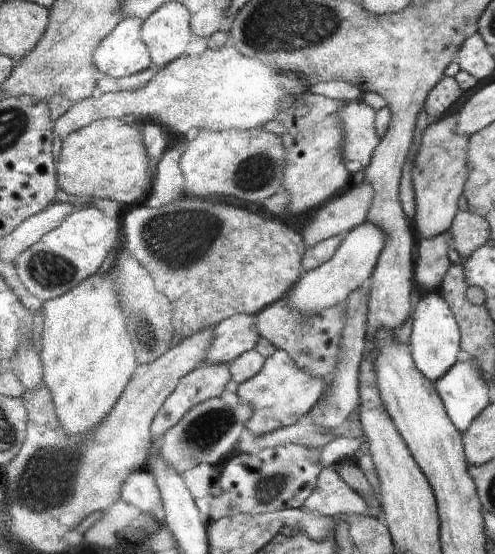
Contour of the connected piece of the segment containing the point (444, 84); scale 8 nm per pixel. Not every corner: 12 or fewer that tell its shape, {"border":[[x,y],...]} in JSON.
{"border":[[442,76],[425,101],[424,112],[439,120],[456,106],[462,89]]}

